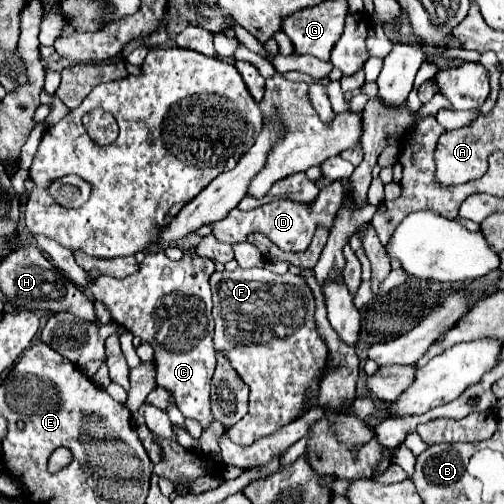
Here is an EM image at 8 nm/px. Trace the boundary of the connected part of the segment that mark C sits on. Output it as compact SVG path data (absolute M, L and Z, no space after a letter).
M34 235L34 241L52 259L54 267L70 277L76 287L102 301L118 325L154 347L158 385L168 387L174 393L176 405L184 419L194 419L202 425L202 429L208 429L214 419L210 411L210 379L216 367L216 351L212 347L212 295L208 283L214 273L214 263L196 253L188 253L180 261L172 261L164 255L164 251L158 251L146 255L134 275L124 279L104 275L88 285L86 273L74 261L70 249L54 243L54 239L44 239L44 235Z

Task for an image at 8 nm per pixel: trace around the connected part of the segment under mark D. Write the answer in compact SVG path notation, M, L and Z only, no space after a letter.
M334 181L328 187L322 187L318 199L310 205L294 203L294 201L288 201L288 199L278 199L278 201L272 201L268 205L262 205L262 207L246 211L246 213L240 211L240 209L232 209L226 219L212 225L214 237L222 243L232 245L232 243L246 241L246 237L250 233L262 233L272 243L276 243L282 251L300 253L300 251L306 251L306 248L310 245L310 239L312 239L312 233L316 231L316 225L324 225L326 229L332 227L334 215L336 215L340 205L342 205L342 185L338 181Z

